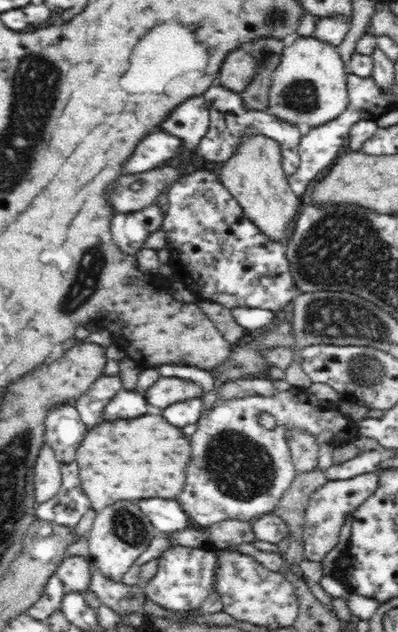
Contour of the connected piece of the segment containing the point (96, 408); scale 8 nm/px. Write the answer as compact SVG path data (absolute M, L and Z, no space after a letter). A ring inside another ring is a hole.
M103 374L99 377L85 394L74 401L82 421L89 427L93 427L95 422L101 420L100 416L103 415L110 398L121 389L123 385L119 374L113 376Z

